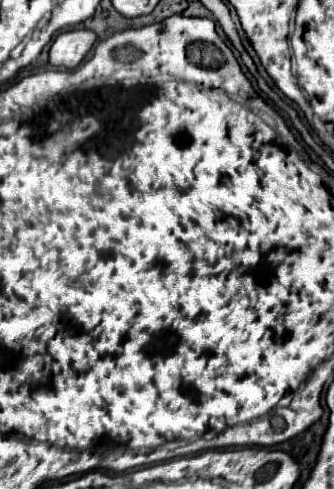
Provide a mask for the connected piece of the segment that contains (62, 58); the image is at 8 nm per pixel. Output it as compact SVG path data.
M74 29L74 31L60 33L48 51L48 61L50 65L56 67L74 69L86 57L94 41L96 35L88 29Z

